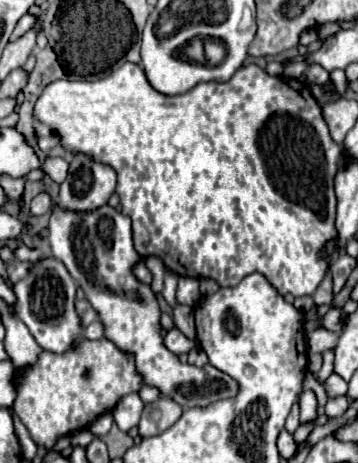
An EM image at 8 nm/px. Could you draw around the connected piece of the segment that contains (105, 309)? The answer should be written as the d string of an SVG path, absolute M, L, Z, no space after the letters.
M56 205L50 215L48 243L52 255L66 265L76 283L86 291L86 299L98 311L106 327L106 339L112 339L122 351L132 351L136 355L136 369L146 385L158 387L164 397L176 399L184 409L206 407L214 401L238 395L240 385L228 373L210 363L206 367L180 363L178 357L164 347L156 295L132 275L132 267L140 255L134 251L130 219L126 215L110 205L102 205L94 211L70 211Z

